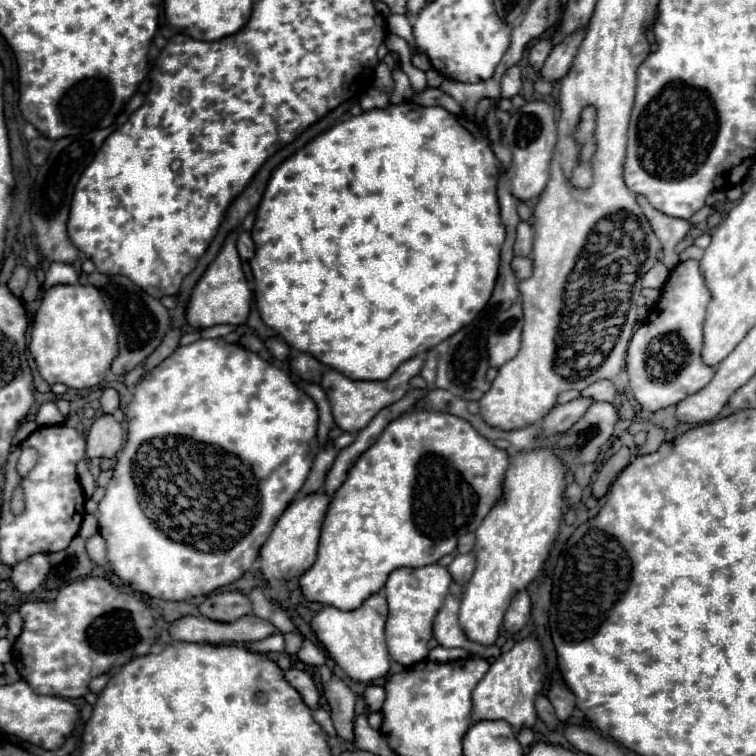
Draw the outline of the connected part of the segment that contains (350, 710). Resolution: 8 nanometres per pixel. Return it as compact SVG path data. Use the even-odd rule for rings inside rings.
M327 665L319 667L323 677L323 689L325 697L331 707L331 719L337 729L337 737L353 743L353 721L355 721L355 695L351 689L341 681L341 677L333 675Z

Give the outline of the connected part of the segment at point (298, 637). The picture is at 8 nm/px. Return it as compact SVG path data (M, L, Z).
M285 633L283 637L285 637L285 643L287 643L285 651L289 655L295 655L301 649L301 645L303 645L303 635L301 633Z

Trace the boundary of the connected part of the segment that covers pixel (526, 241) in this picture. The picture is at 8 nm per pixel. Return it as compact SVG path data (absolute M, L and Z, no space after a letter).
M521 221L517 225L517 241L515 241L515 255L529 257L533 247L533 227L527 221Z

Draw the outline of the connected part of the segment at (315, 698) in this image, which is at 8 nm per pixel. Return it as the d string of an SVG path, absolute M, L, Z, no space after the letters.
M289 669L285 671L285 679L301 693L303 701L311 707L311 709L319 709L319 691L313 683L313 677L307 671L299 671L299 669Z

